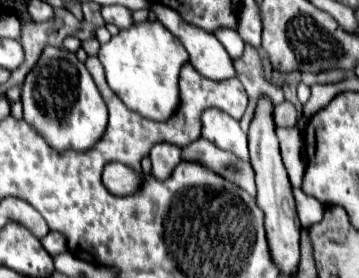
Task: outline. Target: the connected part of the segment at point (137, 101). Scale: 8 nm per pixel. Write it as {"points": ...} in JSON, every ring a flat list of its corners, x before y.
{"points":[[146,20,128,30,120,30,108,44,100,48,98,56,106,70,110,88,130,110,148,120,168,120,178,108,178,72,188,60,188,52,158,20]]}

